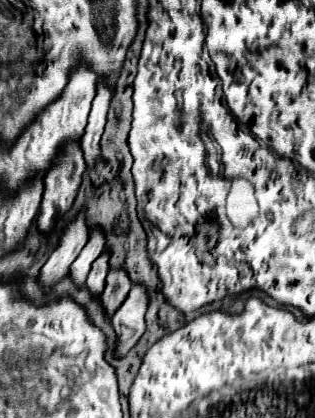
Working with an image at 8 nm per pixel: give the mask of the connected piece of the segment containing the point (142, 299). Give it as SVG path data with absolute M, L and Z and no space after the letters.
M135 285L123 305L113 315L111 323L117 335L117 347L115 347L115 359L123 359L133 345L139 341L139 337L145 333L145 311L147 311L147 293L141 285Z

